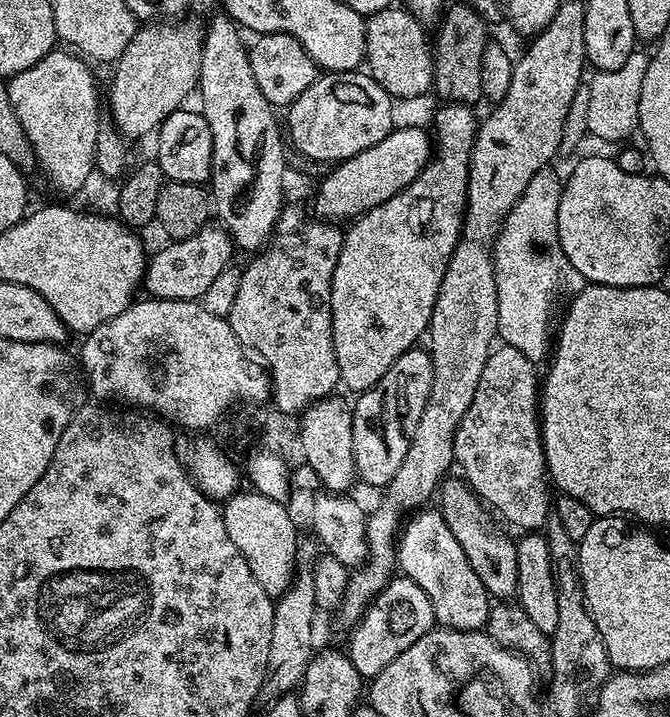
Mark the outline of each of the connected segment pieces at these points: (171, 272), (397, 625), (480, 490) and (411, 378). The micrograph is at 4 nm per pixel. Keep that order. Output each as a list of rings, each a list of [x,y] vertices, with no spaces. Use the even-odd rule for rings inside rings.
[[[209,222],[185,240],[168,242],[161,252],[151,253],[144,269],[143,291],[158,300],[199,301],[216,284],[216,279],[228,268],[234,245],[227,228]]]
[[[393,575],[351,629],[353,632],[348,640],[346,655],[350,662],[354,662],[354,670],[358,670],[362,678],[374,677],[383,668],[390,666],[390,662],[394,662],[402,650],[414,646],[422,634],[432,631],[435,624],[436,615],[430,598],[426,598],[426,590],[422,590],[422,586],[418,586],[418,582],[409,576]]]
[[[500,346],[488,357],[482,370],[482,378],[478,382],[478,390],[474,390],[474,402],[466,410],[462,422],[454,438],[452,455],[455,463],[460,464],[463,479],[469,488],[484,501],[485,505],[497,517],[500,516],[508,524],[520,530],[543,529],[546,518],[550,514],[550,496],[548,500],[549,479],[546,477],[544,463],[544,446],[540,438],[538,423],[538,372],[537,365],[526,358],[526,354],[518,354],[518,350]]]
[[[417,346],[404,352],[373,388],[367,388],[355,397],[356,405],[351,405],[352,445],[354,446],[354,466],[359,483],[369,484],[377,490],[383,489],[398,474],[402,458],[406,458],[409,429],[404,428],[404,415],[408,412],[408,395],[420,391],[427,393],[432,385],[432,357],[423,347]]]

